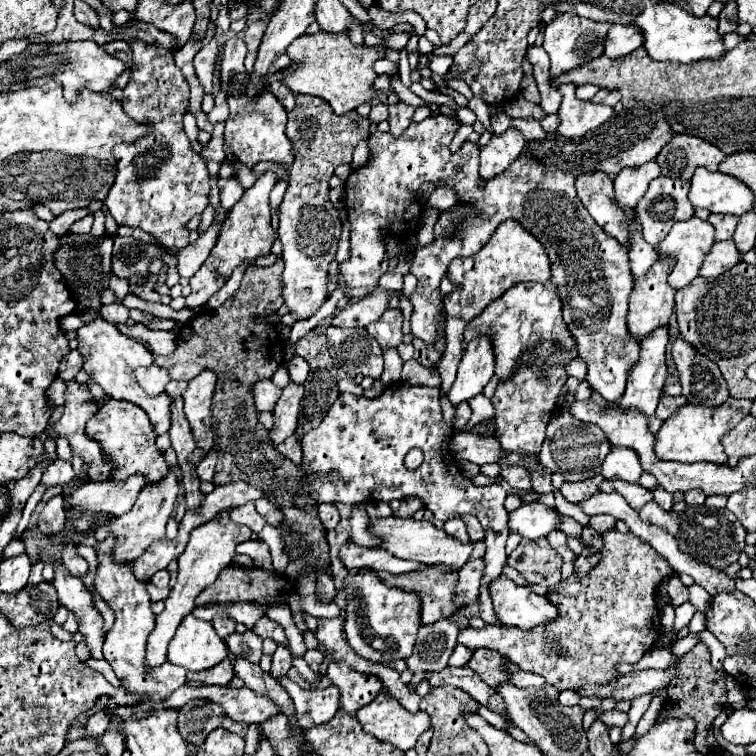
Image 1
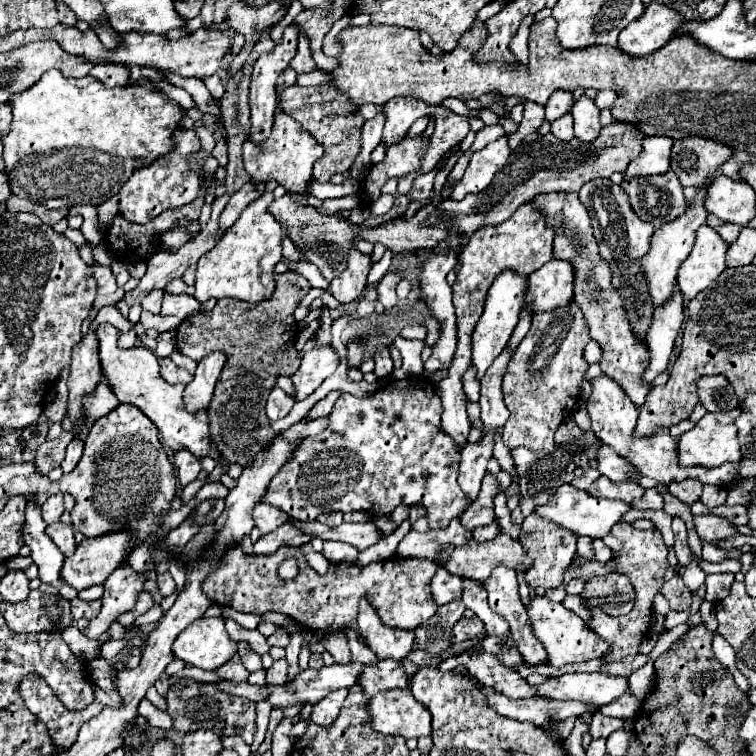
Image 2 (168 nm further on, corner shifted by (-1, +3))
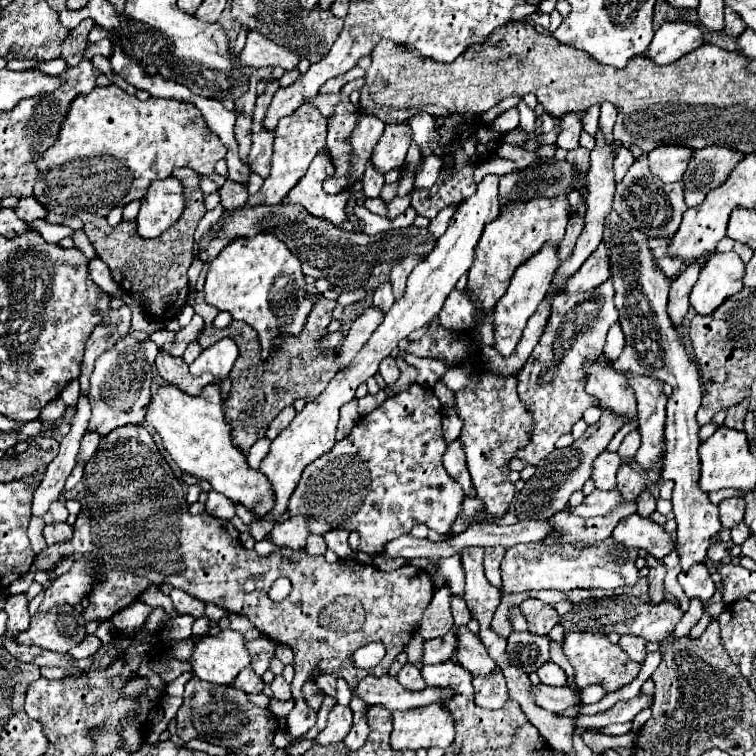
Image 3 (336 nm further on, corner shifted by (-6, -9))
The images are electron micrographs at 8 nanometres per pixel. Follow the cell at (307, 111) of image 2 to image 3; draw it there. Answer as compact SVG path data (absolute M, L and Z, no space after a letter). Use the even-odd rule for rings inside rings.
M342 92L318 94L306 104L314 104L328 122L326 144L334 160L334 174L324 180L324 190L328 194L336 194L350 188L350 176L346 176L346 172L350 172L350 136L360 112Z

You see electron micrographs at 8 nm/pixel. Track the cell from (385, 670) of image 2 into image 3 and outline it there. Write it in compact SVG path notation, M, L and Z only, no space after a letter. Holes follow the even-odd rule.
M406 664L406 666L400 670L400 674L398 674L398 684L402 684L404 688L410 688L410 690L422 690L422 688L426 688L420 670L418 670L416 666L412 666L412 664Z

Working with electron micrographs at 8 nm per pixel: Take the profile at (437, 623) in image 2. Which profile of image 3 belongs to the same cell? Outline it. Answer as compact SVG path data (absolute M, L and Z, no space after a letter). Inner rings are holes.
M458 596L452 598L452 616L454 616L454 628L462 628L468 626L468 622L472 620L470 608L466 606L466 602Z

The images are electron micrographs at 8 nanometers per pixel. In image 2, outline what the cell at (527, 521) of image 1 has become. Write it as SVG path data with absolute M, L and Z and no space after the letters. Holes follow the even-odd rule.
M563 484L545 506L539 506L535 512L557 522L563 524L563 528L573 528L573 532L577 532L579 536L591 536L591 538L603 538L611 532L611 528L621 522L623 514L629 512L631 506L623 500L607 500L607 498L595 498L587 492L581 492L577 488L573 488L571 484Z

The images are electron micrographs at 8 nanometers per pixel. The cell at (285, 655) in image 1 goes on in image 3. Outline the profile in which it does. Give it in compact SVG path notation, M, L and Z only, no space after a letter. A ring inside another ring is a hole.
M276 676L274 682L272 682L272 692L274 692L274 698L278 700L290 700L290 684L282 678L282 676Z

